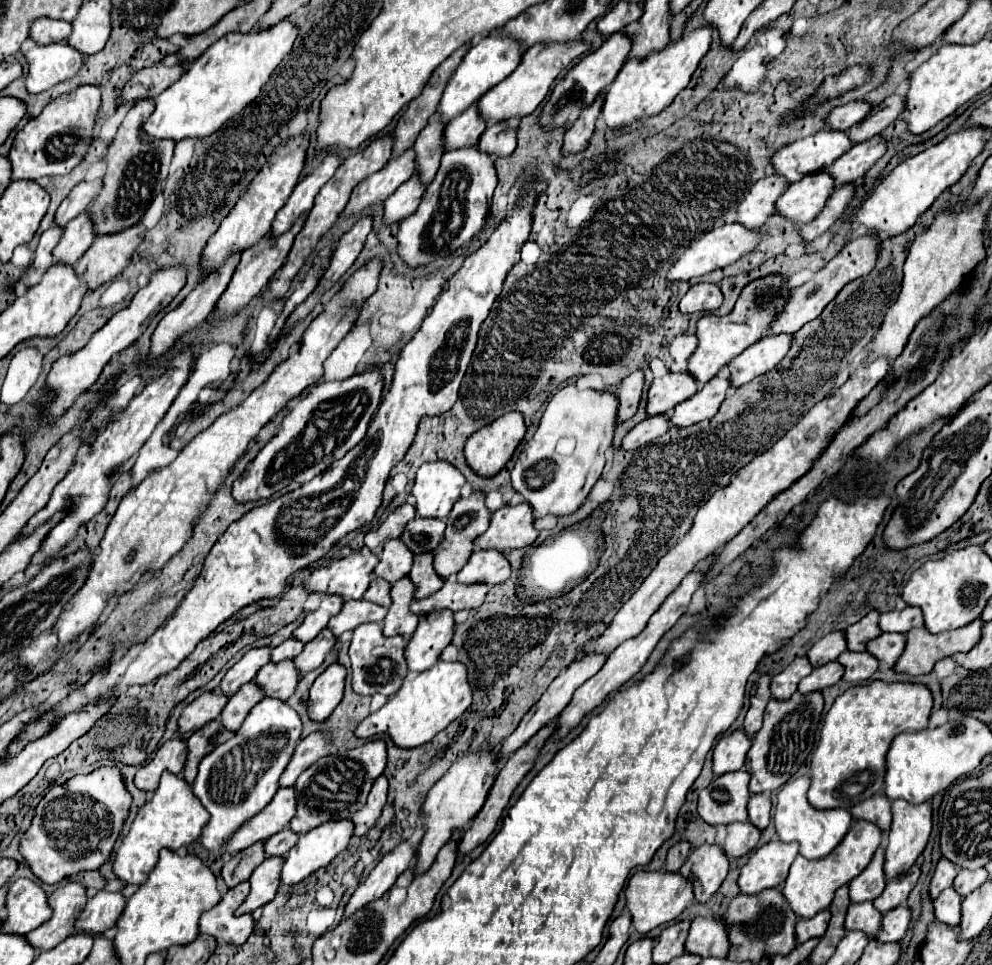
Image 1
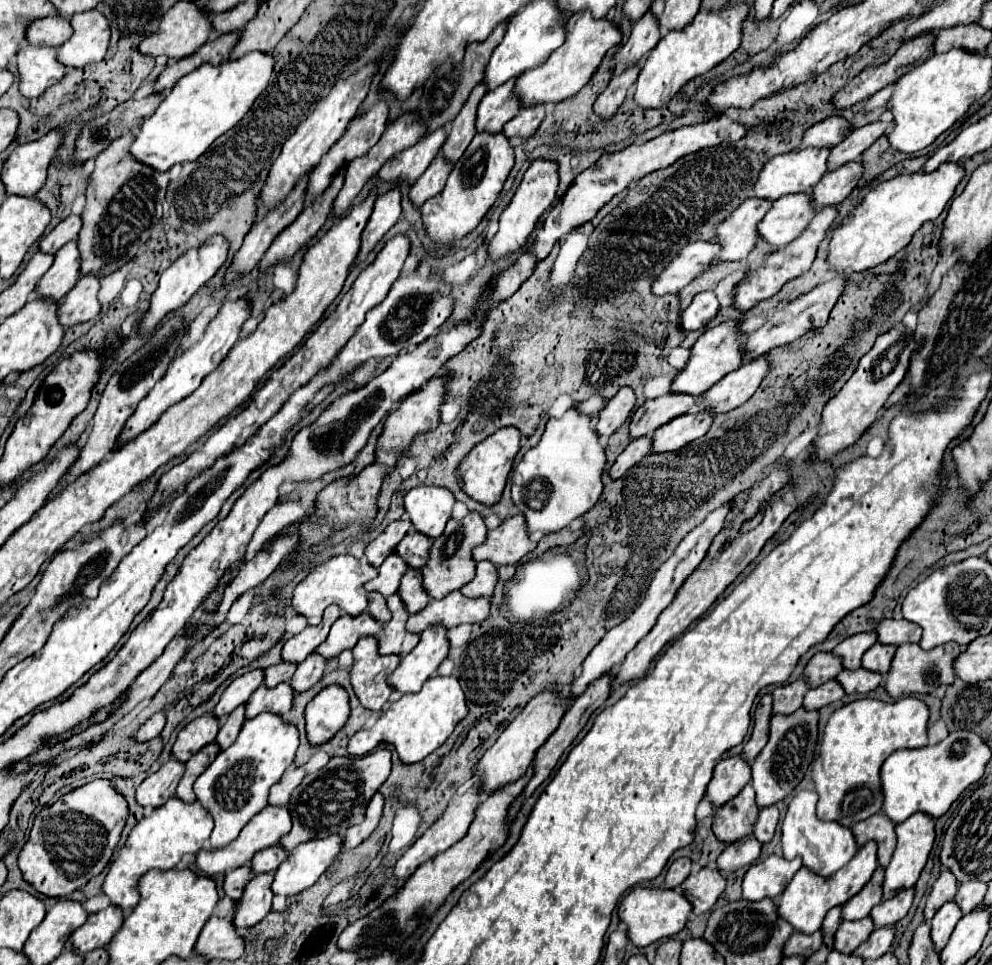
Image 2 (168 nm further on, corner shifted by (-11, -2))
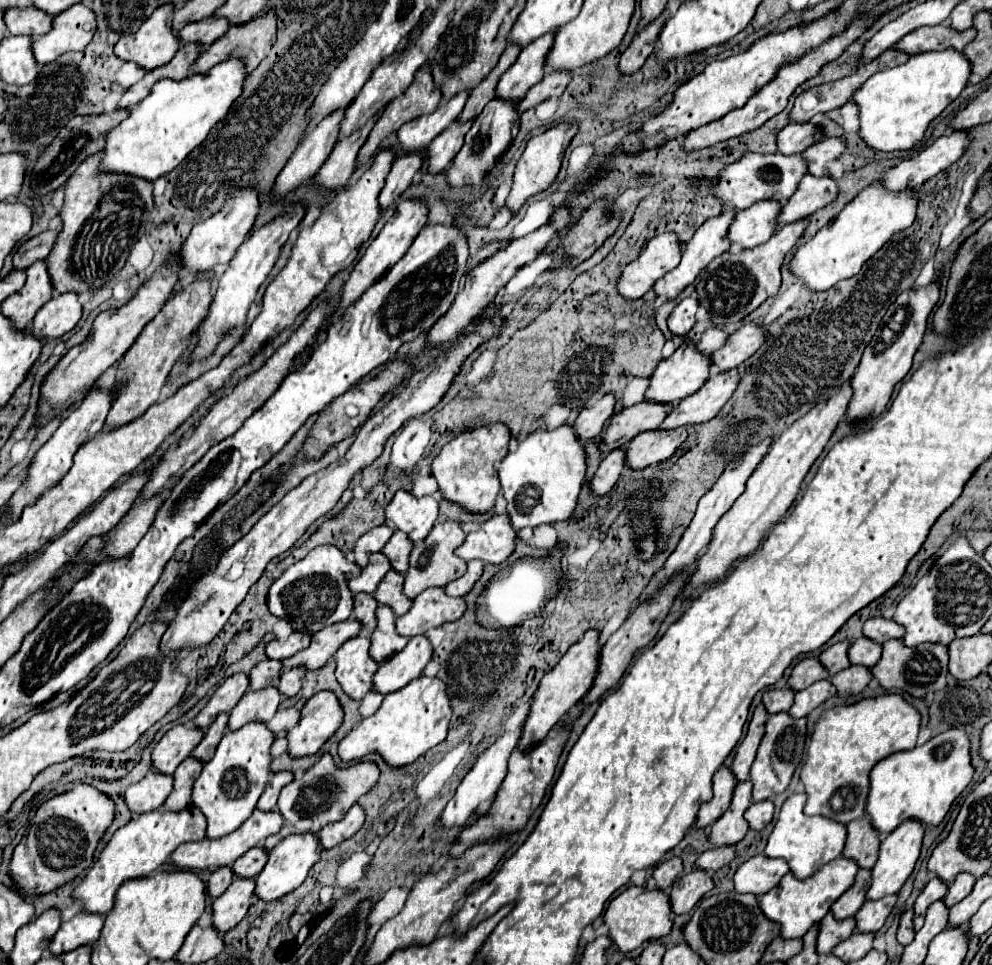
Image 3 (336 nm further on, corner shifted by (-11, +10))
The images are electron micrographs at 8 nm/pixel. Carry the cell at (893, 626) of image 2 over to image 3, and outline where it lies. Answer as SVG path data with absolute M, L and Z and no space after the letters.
M875 616L875 618L869 618L865 622L863 634L867 638L883 644L885 640L891 640L891 638L903 638L905 636L905 626L897 624L895 620L887 620L883 616Z

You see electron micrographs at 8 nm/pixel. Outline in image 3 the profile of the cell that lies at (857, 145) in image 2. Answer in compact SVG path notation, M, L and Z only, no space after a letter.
M843 136L823 138L821 142L813 144L809 150L803 152L803 156L809 164L809 172L813 176L823 176L827 162L837 160L845 152L845 148L847 148L847 140Z

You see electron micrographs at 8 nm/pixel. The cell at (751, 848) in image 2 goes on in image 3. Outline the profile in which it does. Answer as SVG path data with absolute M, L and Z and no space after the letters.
M735 844L729 846L719 846L719 848L711 848L707 852L703 852L697 860L697 866L701 866L701 870L707 872L715 872L719 868L723 868L725 864L729 864L735 858Z

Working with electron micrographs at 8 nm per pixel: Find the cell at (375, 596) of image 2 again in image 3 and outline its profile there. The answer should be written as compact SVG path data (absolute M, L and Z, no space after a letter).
M357 592L357 594L355 594L353 616L363 622L363 630L373 632L373 628L377 626L375 610L377 610L377 600L375 600L373 594L367 594L367 592Z

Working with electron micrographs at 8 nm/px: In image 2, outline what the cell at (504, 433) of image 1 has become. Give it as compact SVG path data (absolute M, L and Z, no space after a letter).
M513 426L509 428L501 428L497 430L493 436L485 438L483 442L479 442L467 456L465 460L459 464L457 468L457 478L463 482L463 492L467 496L471 496L475 502L485 504L485 506L493 506L499 502L505 482L507 482L507 474L513 468L513 460L515 454L519 452L519 442L521 442L521 432Z

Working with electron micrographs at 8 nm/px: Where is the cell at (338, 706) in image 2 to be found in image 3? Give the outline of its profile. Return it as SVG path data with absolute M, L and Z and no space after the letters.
M329 690L313 694L303 710L301 720L289 730L289 754L291 756L309 756L315 754L341 726L343 708L337 696Z

